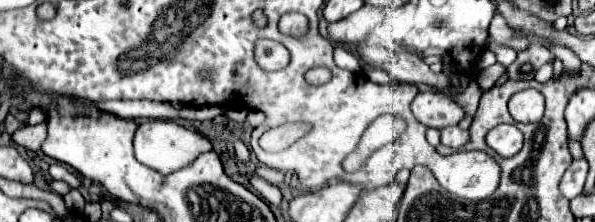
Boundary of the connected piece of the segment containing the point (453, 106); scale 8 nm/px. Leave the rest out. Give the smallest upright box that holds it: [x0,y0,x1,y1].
[412,90,464,130]

